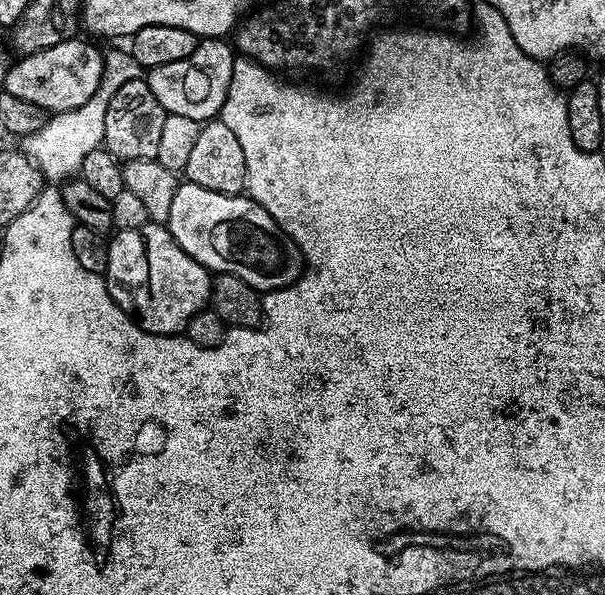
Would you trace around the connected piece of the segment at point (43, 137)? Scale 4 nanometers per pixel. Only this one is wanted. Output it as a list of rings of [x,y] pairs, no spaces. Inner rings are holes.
[[[131,50],[104,51],[104,72],[94,97],[90,97],[86,105],[78,105],[78,109],[55,112],[51,117],[45,118],[44,124],[37,132],[30,133],[22,139],[24,154],[39,167],[41,176],[72,177],[79,172],[82,157],[86,157],[86,153],[94,153],[103,144],[106,109],[110,105],[110,97],[114,97],[114,93],[118,93],[118,89],[122,89],[126,81],[134,81],[141,78],[141,75],[142,68],[138,61],[134,61]]]

